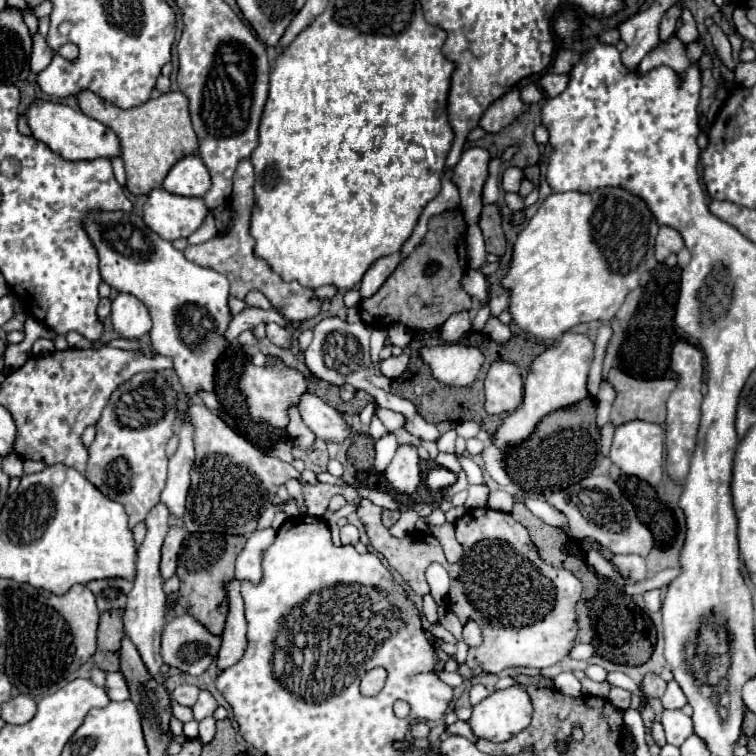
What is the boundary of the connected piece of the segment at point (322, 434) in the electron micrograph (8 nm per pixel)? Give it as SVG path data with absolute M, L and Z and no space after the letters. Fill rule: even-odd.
M306 391L300 397L298 403L302 421L310 427L310 431L324 441L344 441L348 429L340 417L340 413L330 407L328 403L324 403L318 395L314 395L312 391Z

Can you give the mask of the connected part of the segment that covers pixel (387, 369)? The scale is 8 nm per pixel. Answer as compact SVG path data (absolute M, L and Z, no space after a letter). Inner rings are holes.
M405 352L400 356L390 356L380 363L380 369L386 377L400 377L408 367L410 356Z

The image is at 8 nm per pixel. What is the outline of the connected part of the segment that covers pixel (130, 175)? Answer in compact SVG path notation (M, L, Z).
M92 91L78 93L78 105L82 113L88 117L108 125L118 137L122 145L122 161L126 167L126 189L132 195L146 195L152 189L162 187L166 173L186 155L198 155L198 137L194 133L188 97L180 91L168 91L158 99L150 99L148 103L132 109L120 109Z

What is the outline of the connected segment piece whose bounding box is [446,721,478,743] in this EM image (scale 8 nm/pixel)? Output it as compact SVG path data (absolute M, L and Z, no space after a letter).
M458 721L458 723L454 723L454 725L448 725L446 727L450 733L454 733L454 735L462 735L462 737L466 737L468 741L472 741L472 743L476 743L478 741L478 737L472 733L472 729L470 729L470 725L468 723L464 723L464 721Z

